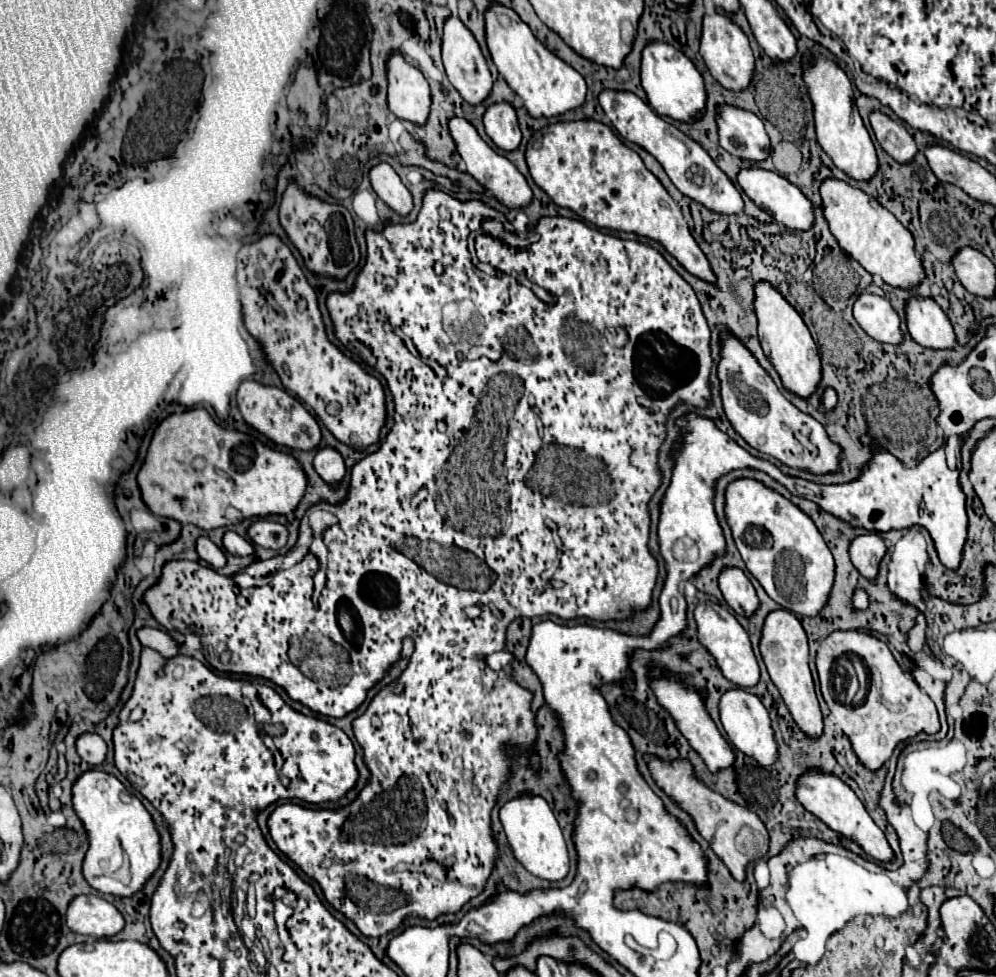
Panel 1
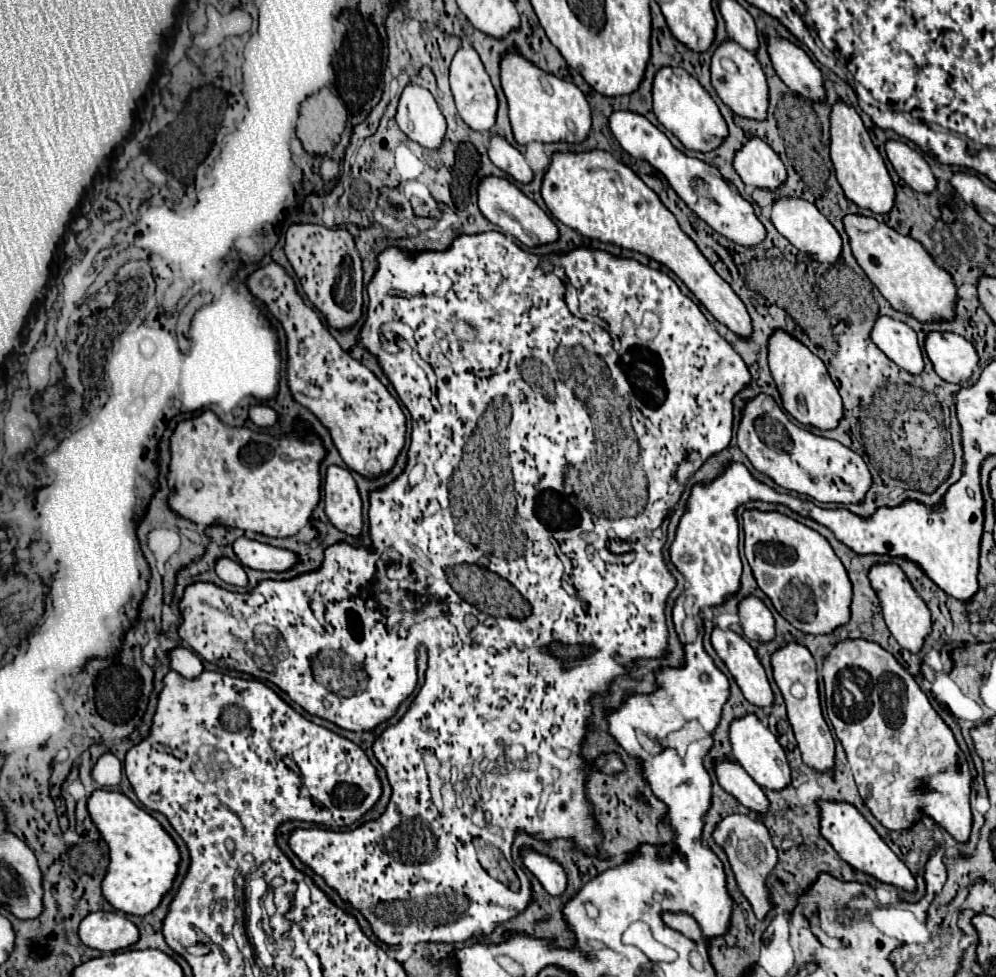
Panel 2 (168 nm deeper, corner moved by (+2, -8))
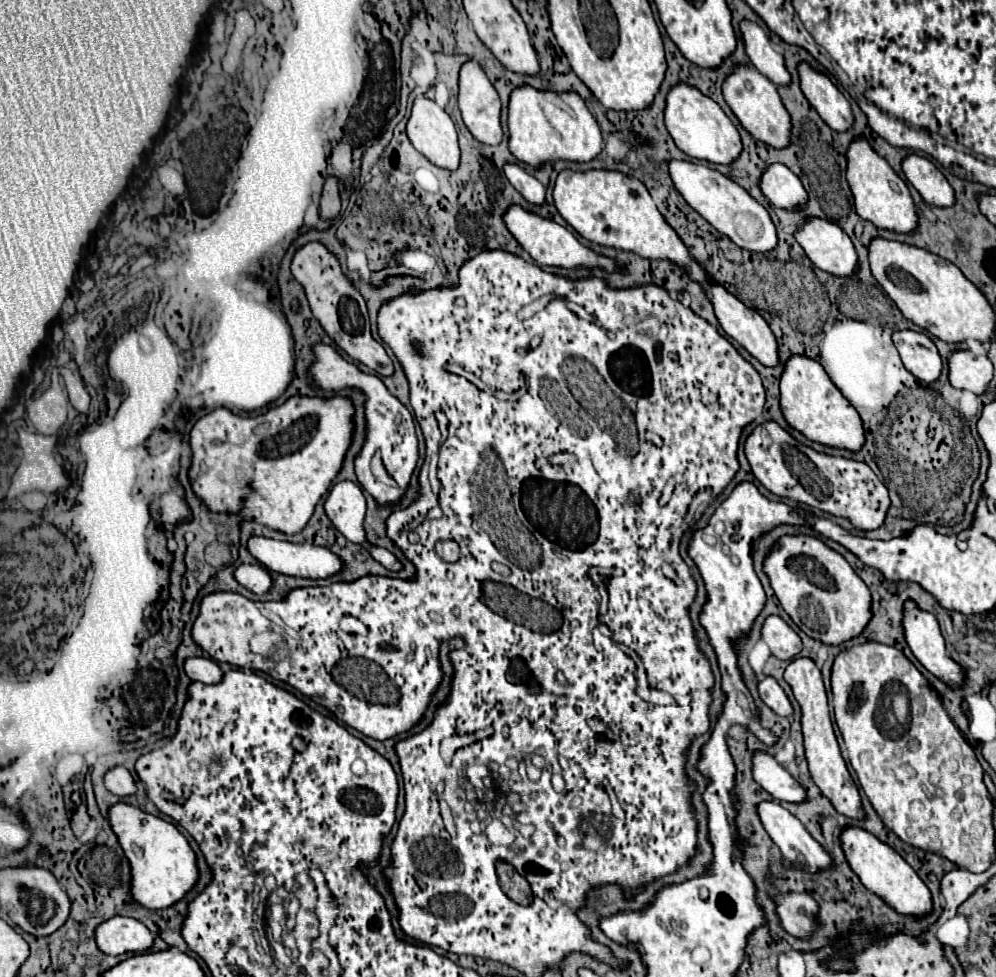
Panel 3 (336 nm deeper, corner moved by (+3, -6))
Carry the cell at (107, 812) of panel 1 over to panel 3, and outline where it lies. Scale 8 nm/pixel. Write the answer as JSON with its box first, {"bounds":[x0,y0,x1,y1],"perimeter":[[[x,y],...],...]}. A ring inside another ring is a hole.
{"bounds":[108,802,198,910],"perimeter":[[[126,802],[112,804],[112,808],[108,808],[108,820],[132,868],[132,900],[148,910],[160,910],[178,902],[194,886],[198,880],[196,856],[174,824]]]}

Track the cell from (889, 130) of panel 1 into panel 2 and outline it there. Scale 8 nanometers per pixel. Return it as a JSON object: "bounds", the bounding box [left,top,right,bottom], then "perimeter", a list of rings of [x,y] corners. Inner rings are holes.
{"bounds":[885,140,937,194],"perimeter":[[[889,140],[885,144],[885,150],[887,150],[887,158],[889,162],[893,164],[895,172],[917,192],[921,194],[931,194],[935,192],[937,188],[937,178],[935,174],[931,172],[929,164],[925,162],[925,158],[909,148],[907,144],[903,142],[895,142],[895,140]]]}

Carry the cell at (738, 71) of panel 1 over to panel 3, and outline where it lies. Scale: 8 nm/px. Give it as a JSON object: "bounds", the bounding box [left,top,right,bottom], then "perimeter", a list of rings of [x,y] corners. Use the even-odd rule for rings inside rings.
{"bounds":[724,64,790,148],"perimeter":[[[736,64],[732,72],[724,80],[724,100],[740,120],[740,124],[756,138],[774,148],[782,148],[790,138],[790,116],[776,92],[776,84],[772,84],[766,76],[760,76],[756,68]]]}

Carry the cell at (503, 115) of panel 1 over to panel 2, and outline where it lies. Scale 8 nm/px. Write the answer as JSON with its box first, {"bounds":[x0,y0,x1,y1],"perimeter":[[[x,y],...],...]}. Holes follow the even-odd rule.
{"bounds":[489,136,533,184],"perimeter":[[[501,136],[491,138],[491,142],[489,142],[489,158],[497,168],[507,172],[517,182],[529,184],[533,180],[533,172],[531,172],[531,168],[527,164],[525,156],[517,148],[507,144]]]}

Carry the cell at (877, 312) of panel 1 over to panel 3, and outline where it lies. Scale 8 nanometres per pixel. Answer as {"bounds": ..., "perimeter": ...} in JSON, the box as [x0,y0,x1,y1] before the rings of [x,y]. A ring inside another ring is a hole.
{"bounds":[892,330,942,382],"perimeter":[[[896,330],[892,334],[892,342],[902,358],[904,368],[918,380],[934,382],[940,376],[942,358],[926,334],[914,330]]]}

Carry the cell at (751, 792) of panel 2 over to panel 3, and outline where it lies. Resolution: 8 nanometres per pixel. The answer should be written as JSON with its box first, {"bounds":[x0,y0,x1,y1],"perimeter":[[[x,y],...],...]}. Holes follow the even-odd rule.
{"bounds":[756,800,832,872],"perimeter":[[[776,800],[758,802],[756,812],[772,842],[780,848],[782,856],[788,862],[810,872],[828,868],[832,864],[832,858],[806,832],[802,822],[796,816],[792,816],[786,808],[782,808]]]}

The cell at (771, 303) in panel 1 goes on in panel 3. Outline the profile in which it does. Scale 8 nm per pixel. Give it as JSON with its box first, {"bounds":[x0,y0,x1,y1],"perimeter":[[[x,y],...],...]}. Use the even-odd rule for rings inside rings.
{"bounds":[780,354,864,452],"perimeter":[[[792,354],[784,364],[780,376],[780,406],[788,424],[814,442],[852,452],[860,450],[864,444],[864,428],[856,408],[834,386],[822,364],[804,354]]]}

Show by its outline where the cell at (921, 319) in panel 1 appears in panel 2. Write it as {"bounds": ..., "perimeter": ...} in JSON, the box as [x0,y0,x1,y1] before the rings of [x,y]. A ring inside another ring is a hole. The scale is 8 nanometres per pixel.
{"bounds":[925,332,979,384],"perimeter":[[[929,332],[925,350],[935,366],[935,372],[951,384],[969,382],[979,366],[979,356],[973,344],[953,332]]]}

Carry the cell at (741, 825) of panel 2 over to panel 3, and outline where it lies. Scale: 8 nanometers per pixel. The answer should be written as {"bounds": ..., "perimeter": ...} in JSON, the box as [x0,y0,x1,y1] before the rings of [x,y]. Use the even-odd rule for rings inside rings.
{"bounds":[770,892,818,938],"perimeter":[[[774,892],[770,898],[776,904],[776,914],[778,914],[780,926],[788,934],[800,936],[800,938],[806,938],[812,934],[814,924],[816,924],[818,904],[808,894]]]}

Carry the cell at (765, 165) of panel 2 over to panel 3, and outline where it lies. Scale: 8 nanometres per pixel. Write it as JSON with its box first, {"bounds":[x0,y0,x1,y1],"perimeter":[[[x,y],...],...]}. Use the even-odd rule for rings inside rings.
{"bounds":[760,164,806,208],"perimeter":[[[768,164],[760,176],[760,190],[776,208],[794,208],[806,202],[800,178],[784,164]]]}

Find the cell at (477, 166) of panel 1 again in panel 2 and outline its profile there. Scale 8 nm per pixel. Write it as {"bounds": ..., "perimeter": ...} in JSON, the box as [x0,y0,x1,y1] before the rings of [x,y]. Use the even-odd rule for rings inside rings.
{"bounds":[479,176,559,248],"perimeter":[[[489,176],[479,184],[479,208],[489,222],[497,224],[503,230],[503,234],[515,236],[527,248],[535,248],[535,246],[543,246],[559,240],[557,224],[531,198],[527,198],[513,182],[505,178]]]}

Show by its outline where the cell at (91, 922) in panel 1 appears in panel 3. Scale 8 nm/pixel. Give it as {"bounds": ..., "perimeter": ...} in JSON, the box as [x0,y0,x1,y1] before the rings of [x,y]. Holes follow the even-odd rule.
{"bounds":[94,916,152,956],"perimeter":[[[114,916],[96,926],[94,940],[104,954],[120,956],[126,952],[144,952],[152,946],[152,932],[128,916]]]}

